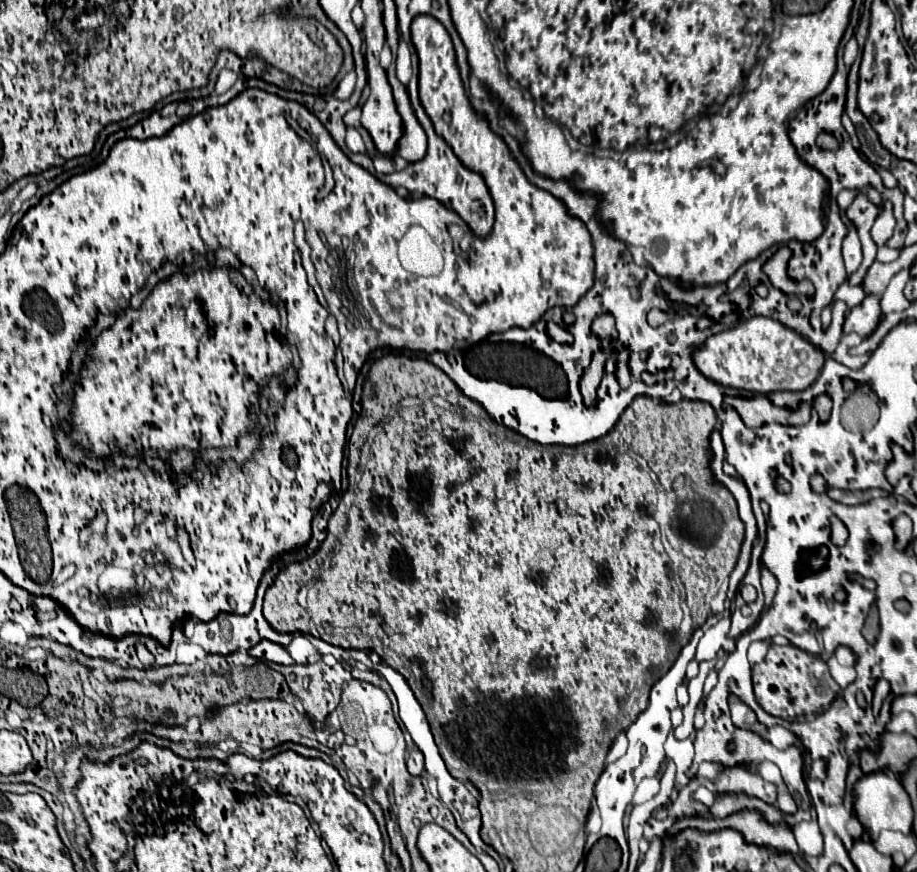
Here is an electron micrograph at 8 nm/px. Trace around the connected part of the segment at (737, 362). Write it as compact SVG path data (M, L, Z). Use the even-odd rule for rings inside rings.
M751 317L743 323L739 323L733 329L715 333L707 337L703 347L695 349L691 355L695 367L711 381L733 387L733 389L745 389L753 393L775 393L775 391L803 391L807 389L821 373L821 367L825 363L825 355L821 349L817 349L813 343L809 343L803 335L795 333L793 329L785 327L783 323L771 319L771 317Z

